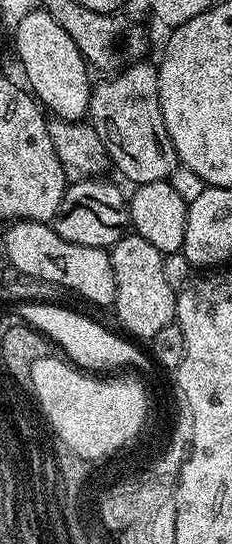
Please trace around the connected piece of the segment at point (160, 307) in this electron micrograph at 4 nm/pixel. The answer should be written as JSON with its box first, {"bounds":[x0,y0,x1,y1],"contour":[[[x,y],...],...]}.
{"bounds":[108,232,178,340],"contour":[[[130,232],[116,245],[109,247],[108,253],[116,280],[116,296],[112,309],[118,316],[119,327],[131,339],[153,340],[160,328],[168,328],[175,321],[178,312],[177,293],[164,276],[162,251],[152,248],[152,244],[148,244],[148,240],[144,240],[139,234]]]}

